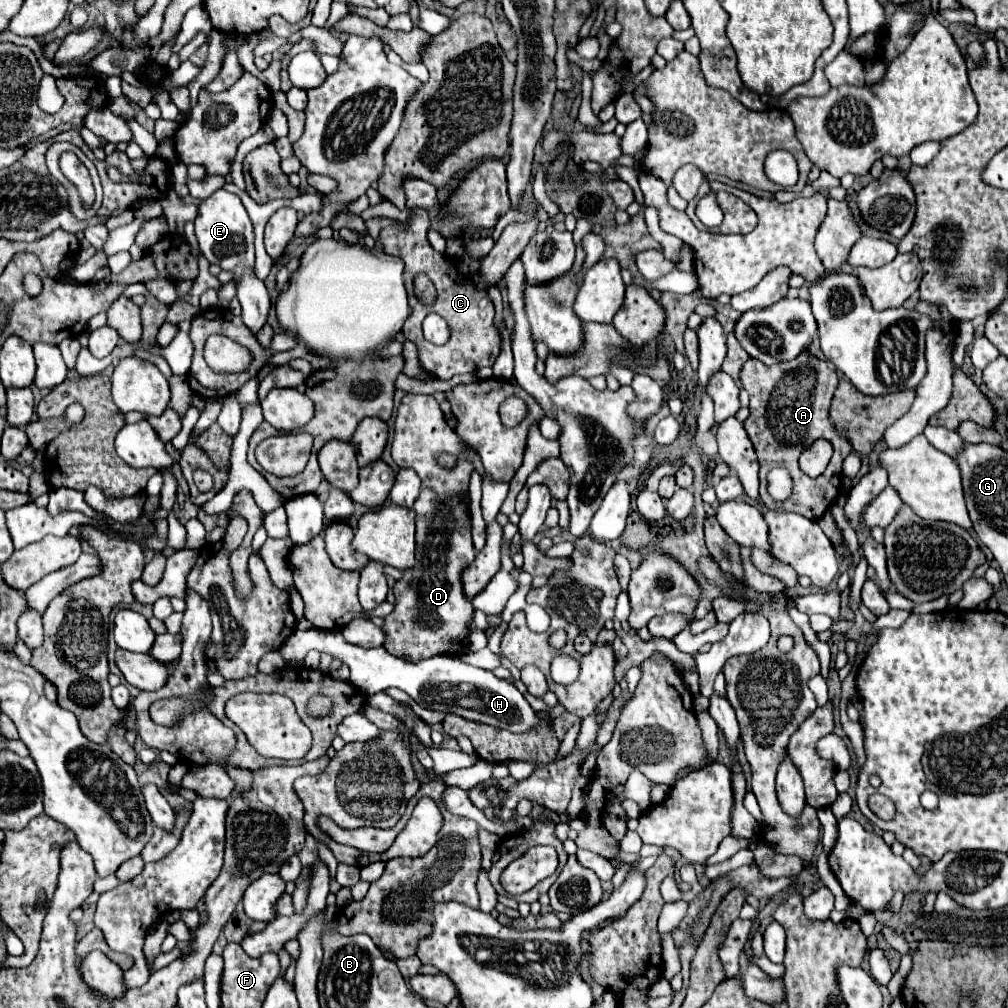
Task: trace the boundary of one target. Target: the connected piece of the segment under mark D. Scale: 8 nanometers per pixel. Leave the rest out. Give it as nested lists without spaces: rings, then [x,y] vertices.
[[[424,489],[412,507],[416,511],[416,565],[404,571],[402,581],[396,581],[394,611],[388,617],[384,617],[384,625],[382,625],[382,631],[386,635],[384,649],[404,661],[422,661],[440,653],[460,655],[466,649],[464,641],[468,639],[470,633],[474,609],[462,593],[460,575],[474,561],[476,551],[470,535],[470,511],[466,509],[468,505],[464,503],[468,503],[468,499],[460,499],[460,497],[444,499],[430,489]]]

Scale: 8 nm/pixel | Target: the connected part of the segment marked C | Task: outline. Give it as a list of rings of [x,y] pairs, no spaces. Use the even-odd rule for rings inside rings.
[[[414,209],[404,223],[394,223],[394,225],[384,227],[380,231],[380,239],[384,243],[386,253],[400,257],[406,265],[404,267],[404,283],[412,285],[414,273],[424,273],[432,279],[432,283],[436,285],[436,291],[438,291],[438,297],[432,303],[432,307],[424,307],[418,303],[418,299],[414,295],[412,297],[408,295],[408,303],[410,303],[412,313],[402,327],[402,335],[408,341],[416,343],[420,365],[432,377],[450,379],[456,373],[474,373],[482,367],[492,367],[498,353],[500,353],[500,335],[492,325],[494,305],[492,305],[488,293],[478,291],[472,283],[464,283],[460,273],[454,269],[456,265],[432,249],[432,245],[426,239],[428,227],[430,227],[428,211]],[[428,313],[438,313],[440,317],[444,317],[448,321],[452,335],[450,335],[450,341],[446,345],[434,345],[434,343],[424,339],[422,321]]]

